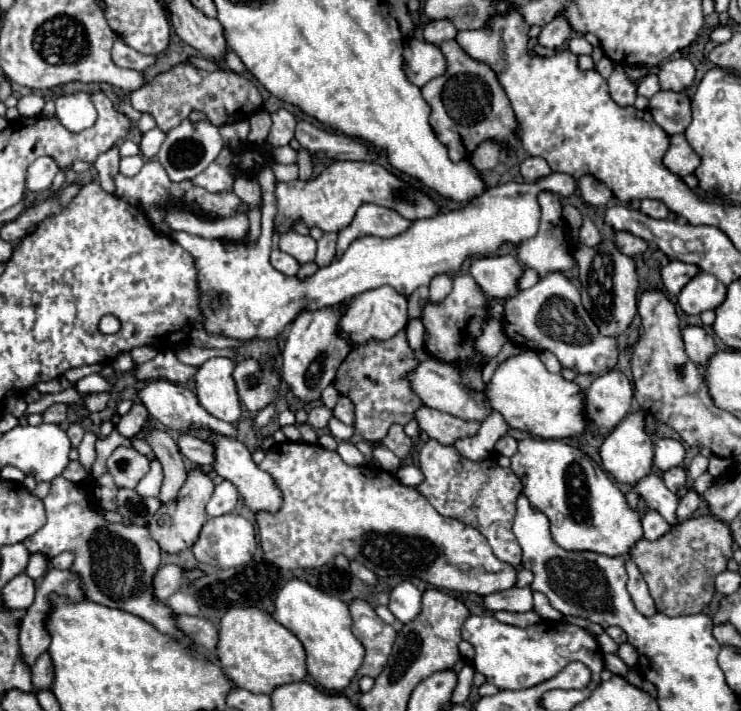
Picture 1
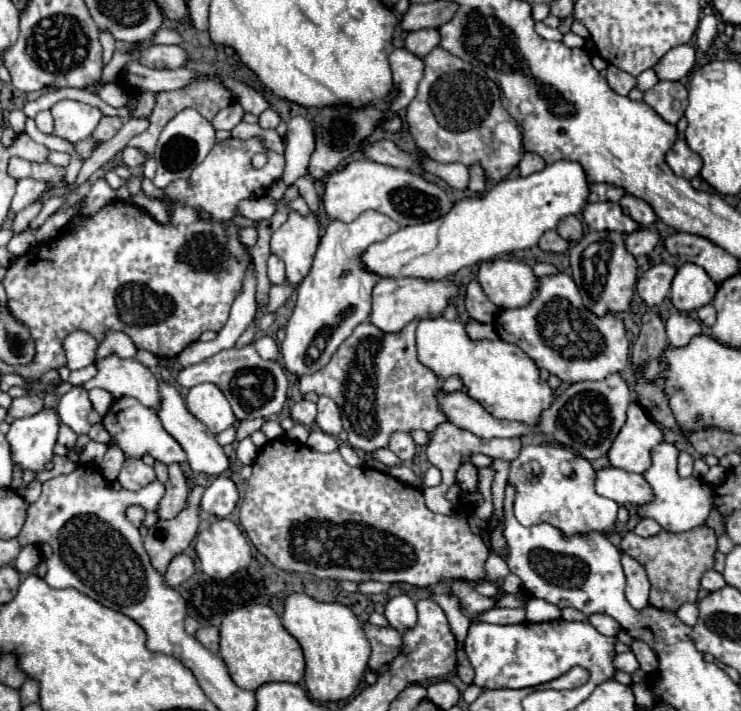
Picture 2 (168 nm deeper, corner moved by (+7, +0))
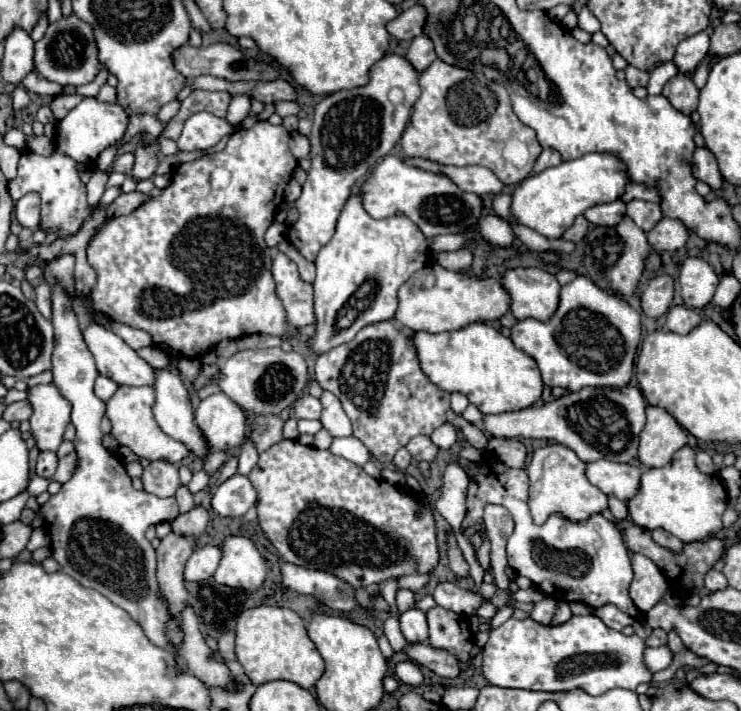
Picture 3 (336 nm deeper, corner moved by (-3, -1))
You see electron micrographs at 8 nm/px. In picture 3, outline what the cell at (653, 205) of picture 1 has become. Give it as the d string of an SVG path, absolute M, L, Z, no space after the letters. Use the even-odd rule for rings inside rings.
M630 200L626 206L628 206L626 216L630 216L644 232L650 232L650 228L654 228L654 224L658 224L658 220L662 220L660 206L654 202Z

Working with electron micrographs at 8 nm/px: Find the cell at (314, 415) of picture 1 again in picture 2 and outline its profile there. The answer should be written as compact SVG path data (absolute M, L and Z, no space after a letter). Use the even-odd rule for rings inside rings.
M302 399L302 401L294 403L294 407L290 409L290 415L292 415L292 419L296 423L302 423L306 427L312 427L312 423L316 419L316 403Z

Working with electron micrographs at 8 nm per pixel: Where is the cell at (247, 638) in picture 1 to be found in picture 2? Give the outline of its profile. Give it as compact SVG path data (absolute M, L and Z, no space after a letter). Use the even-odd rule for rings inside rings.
M248 605L230 611L220 625L220 657L232 681L248 691L256 691L270 681L300 683L304 677L304 655L300 643L284 629L282 619L268 605Z

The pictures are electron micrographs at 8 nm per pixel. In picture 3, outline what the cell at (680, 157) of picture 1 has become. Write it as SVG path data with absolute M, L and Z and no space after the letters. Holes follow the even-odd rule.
M696 148L692 156L692 174L696 180L706 182L710 188L722 186L722 174L718 170L718 162L708 148Z

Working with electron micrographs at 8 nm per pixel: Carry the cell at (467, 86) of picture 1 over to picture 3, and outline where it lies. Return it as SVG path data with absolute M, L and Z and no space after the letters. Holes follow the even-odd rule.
M434 60L432 66L420 72L422 96L414 104L410 126L404 130L402 148L406 156L422 156L440 164L468 166L478 164L490 168L502 184L522 182L534 166L534 160L542 152L536 142L536 134L530 126L522 124L510 106L510 96L502 84L496 82L496 92L490 88L482 74L454 68L444 60ZM510 136L526 142L530 148L530 160L526 168L516 168L502 158L504 142Z

